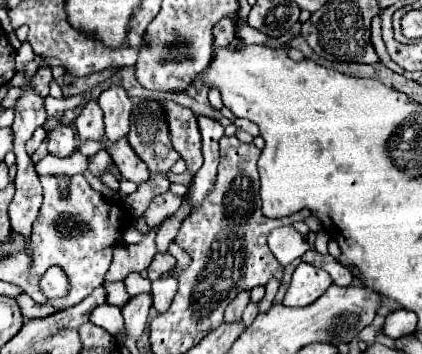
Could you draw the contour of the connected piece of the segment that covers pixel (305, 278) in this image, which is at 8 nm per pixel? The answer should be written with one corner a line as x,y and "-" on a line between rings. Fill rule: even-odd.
300,263
292,275
292,283
286,291
284,305
306,307
312,301
316,301
330,285
332,285
332,279
326,271
308,263

